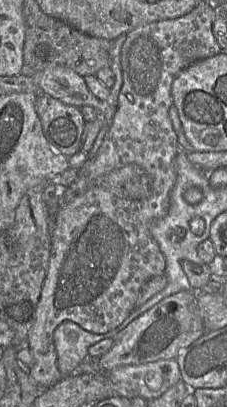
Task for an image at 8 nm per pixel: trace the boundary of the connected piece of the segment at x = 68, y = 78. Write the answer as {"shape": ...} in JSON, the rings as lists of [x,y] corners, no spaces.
{"shape":[[[57,65],[31,75],[40,93],[50,95],[68,105],[91,106],[98,112],[102,102],[87,87],[83,76],[74,70]]]}

